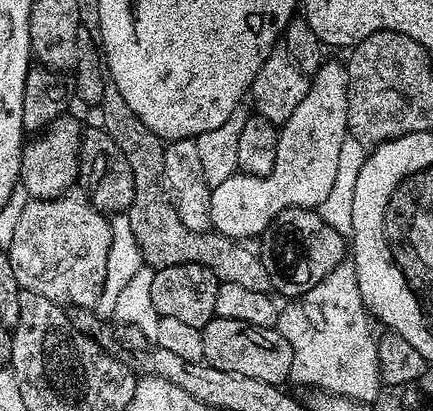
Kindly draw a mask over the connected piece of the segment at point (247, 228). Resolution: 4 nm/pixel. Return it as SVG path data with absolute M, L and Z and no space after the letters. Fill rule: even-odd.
M328 59L322 64L315 75L310 77L307 93L305 98L301 98L300 104L297 105L297 110L293 110L293 114L281 126L279 133L279 149L277 150L277 162L273 166L273 170L267 176L248 176L246 174L236 174L225 178L225 182L221 182L221 186L213 189L211 194L211 218L213 221L214 231L220 232L223 236L228 236L230 240L237 240L240 242L250 241L250 236L254 238L262 237L269 225L273 222L273 218L277 218L277 214L281 214L287 208L309 208L312 210L318 209L321 202L325 202L325 198L329 195L329 190L333 190L333 181L337 179L337 162L341 158L341 142L345 142L348 136L347 131L347 65L335 60Z

